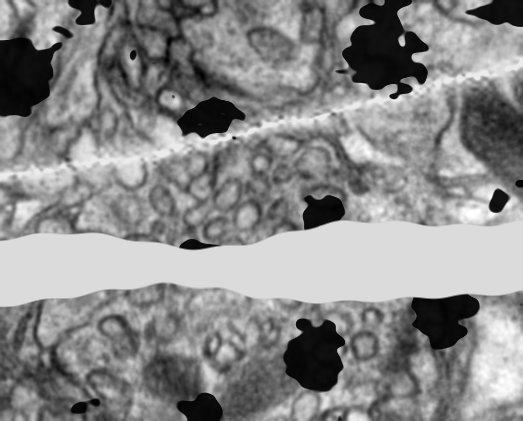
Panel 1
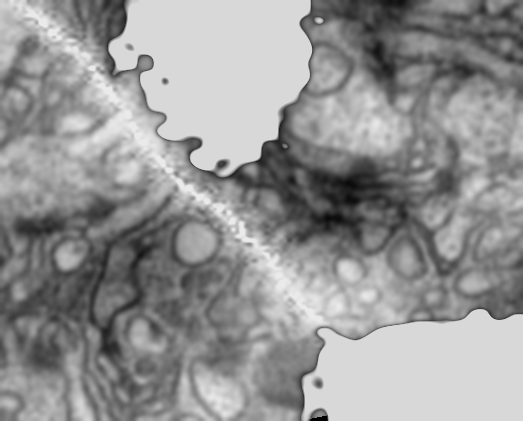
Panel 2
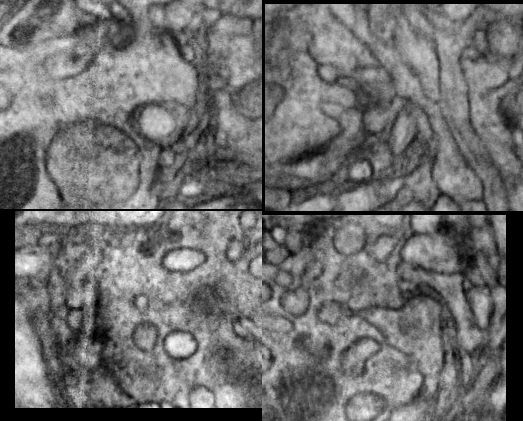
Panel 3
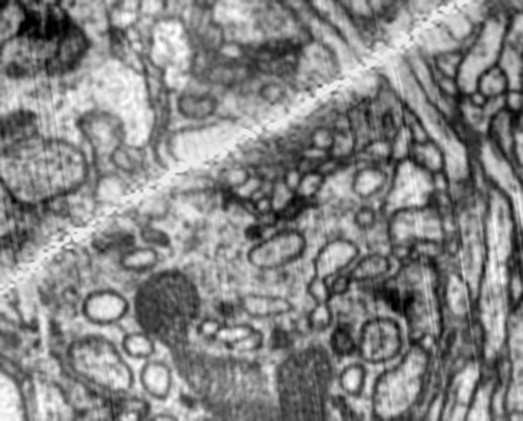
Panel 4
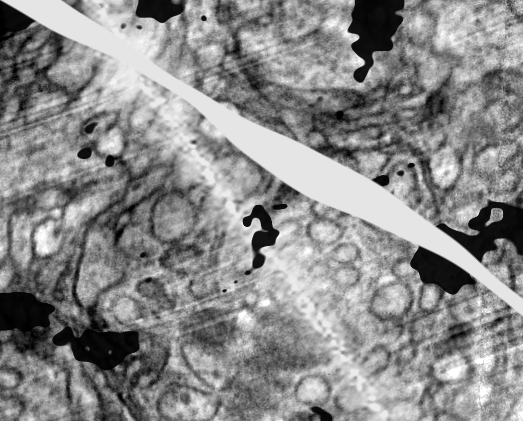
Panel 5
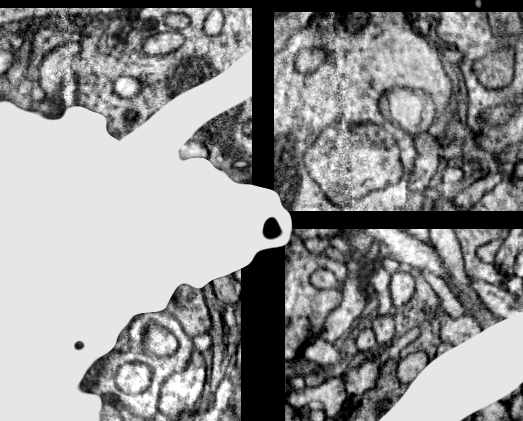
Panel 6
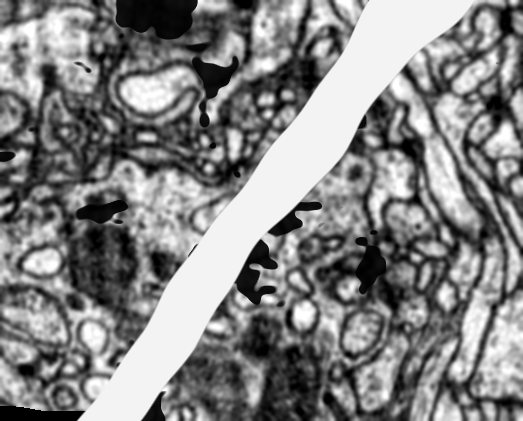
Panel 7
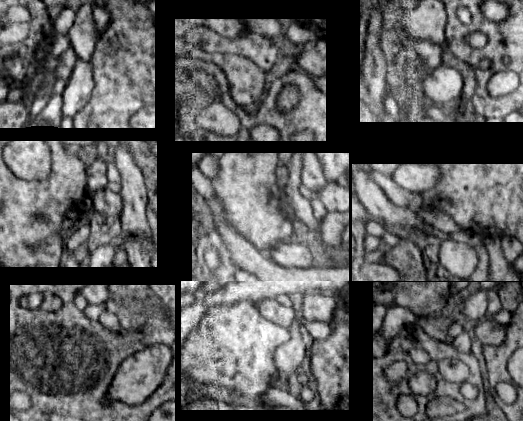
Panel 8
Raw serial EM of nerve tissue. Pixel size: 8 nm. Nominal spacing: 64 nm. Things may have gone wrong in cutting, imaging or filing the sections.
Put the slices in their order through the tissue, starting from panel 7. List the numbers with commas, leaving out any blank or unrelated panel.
7, 4, 6, 3, 1, 5, 2, 8

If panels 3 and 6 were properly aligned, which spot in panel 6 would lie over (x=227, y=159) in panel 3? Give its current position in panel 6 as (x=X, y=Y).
(x=484, y=135)

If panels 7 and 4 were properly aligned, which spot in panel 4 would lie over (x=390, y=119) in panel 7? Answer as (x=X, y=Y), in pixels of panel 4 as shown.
(x=404, y=128)

